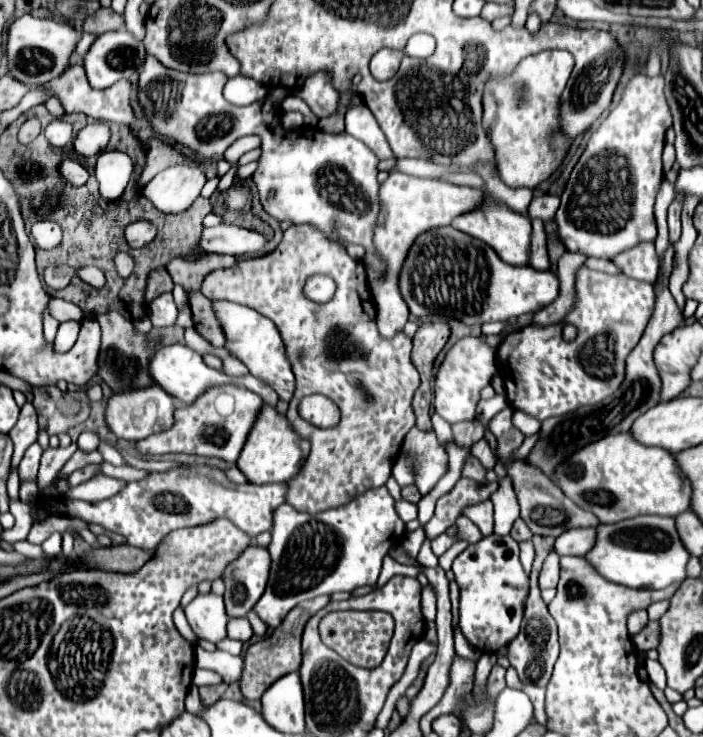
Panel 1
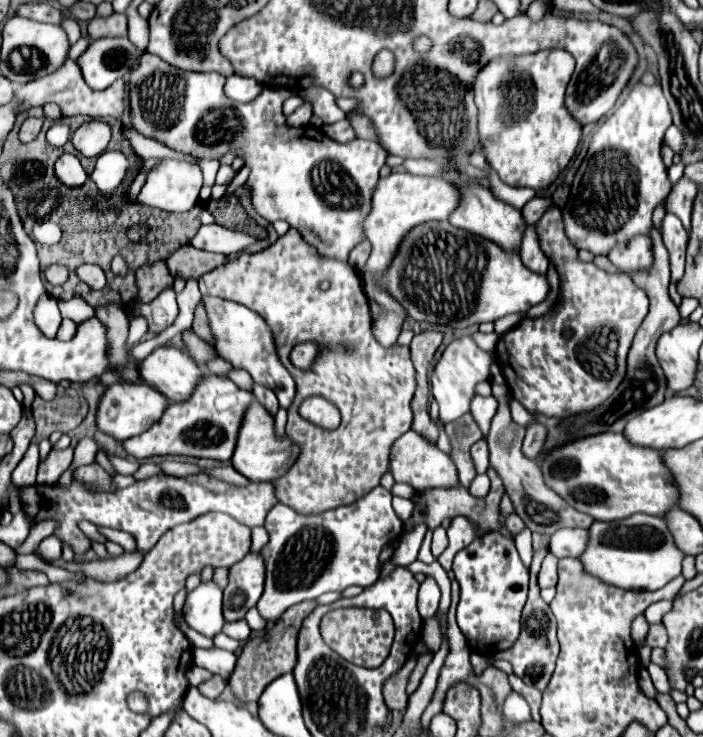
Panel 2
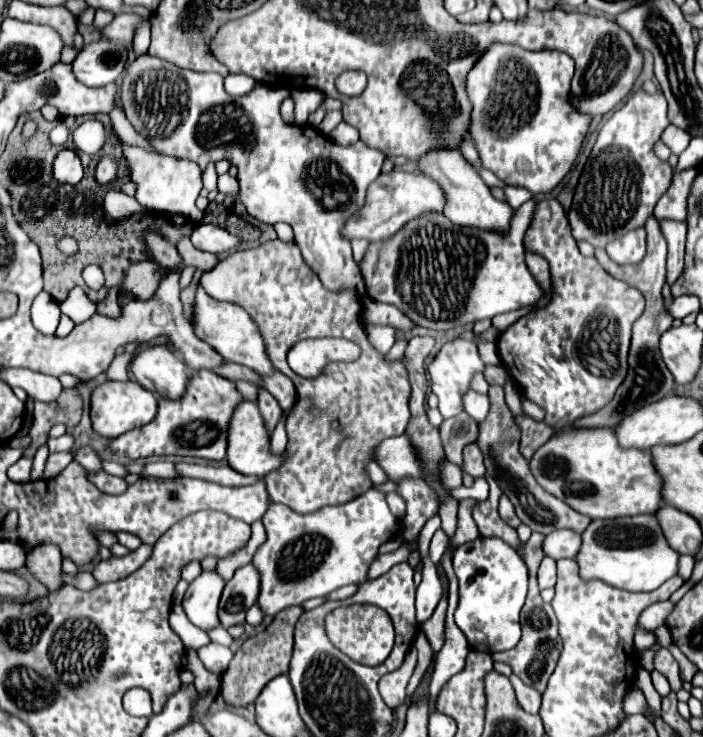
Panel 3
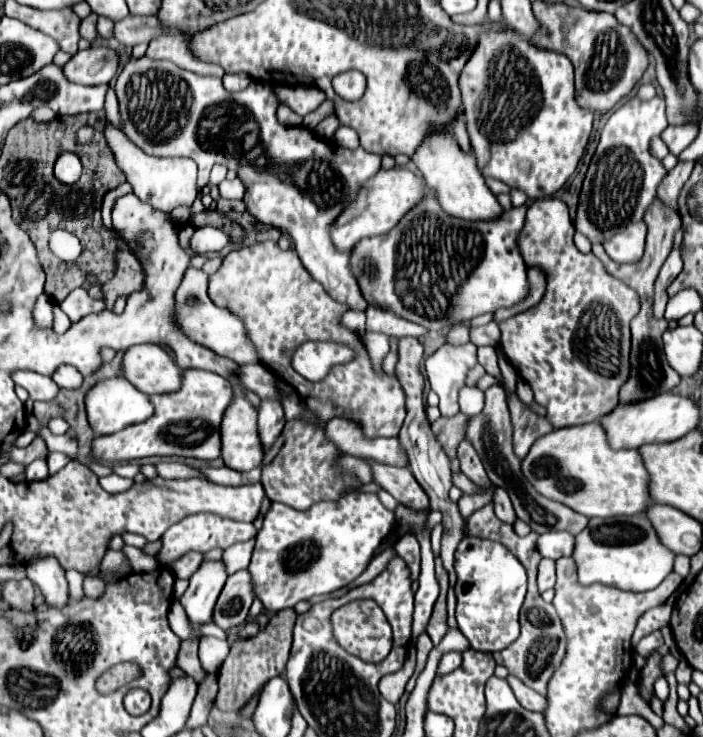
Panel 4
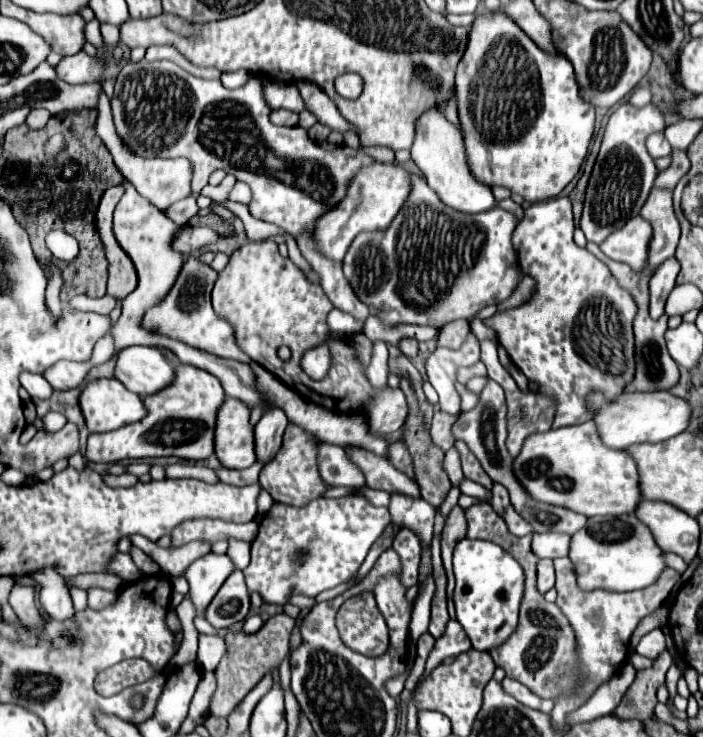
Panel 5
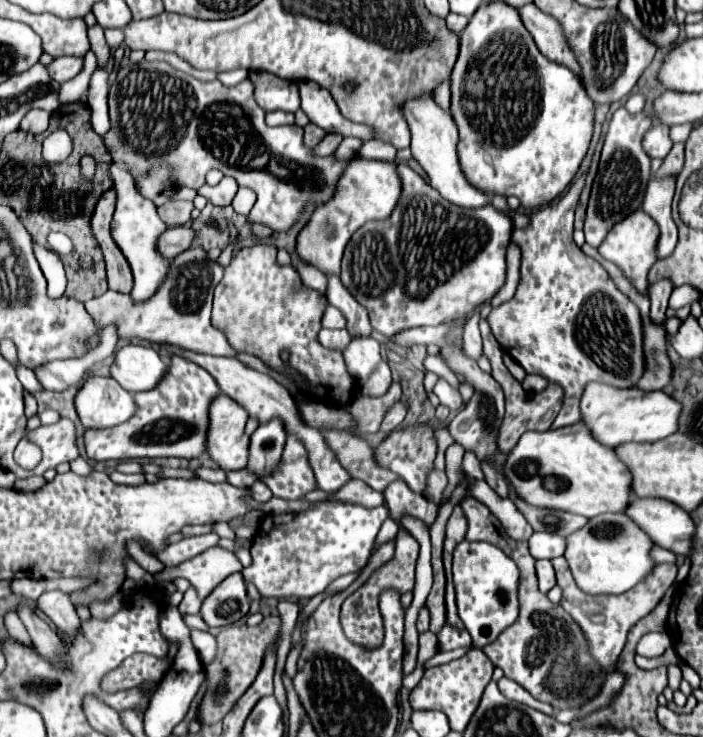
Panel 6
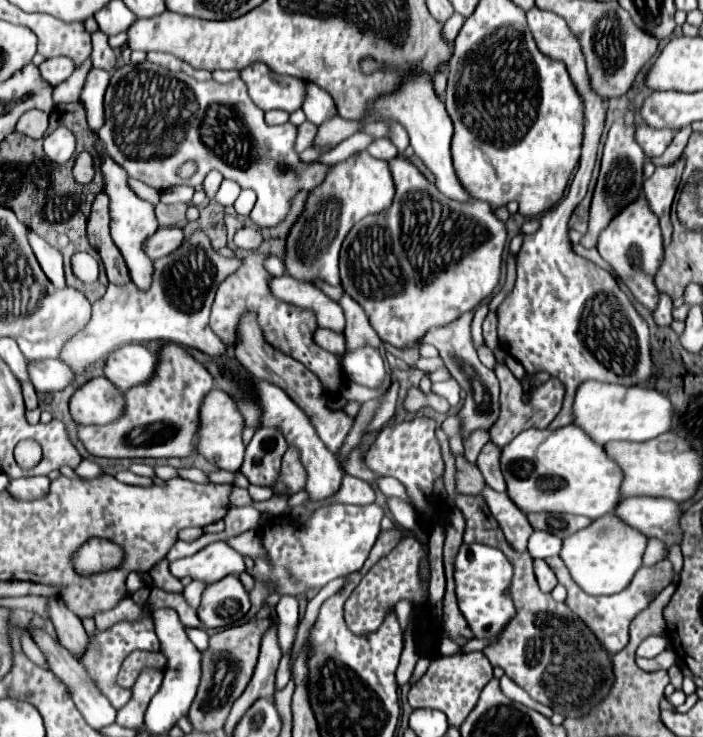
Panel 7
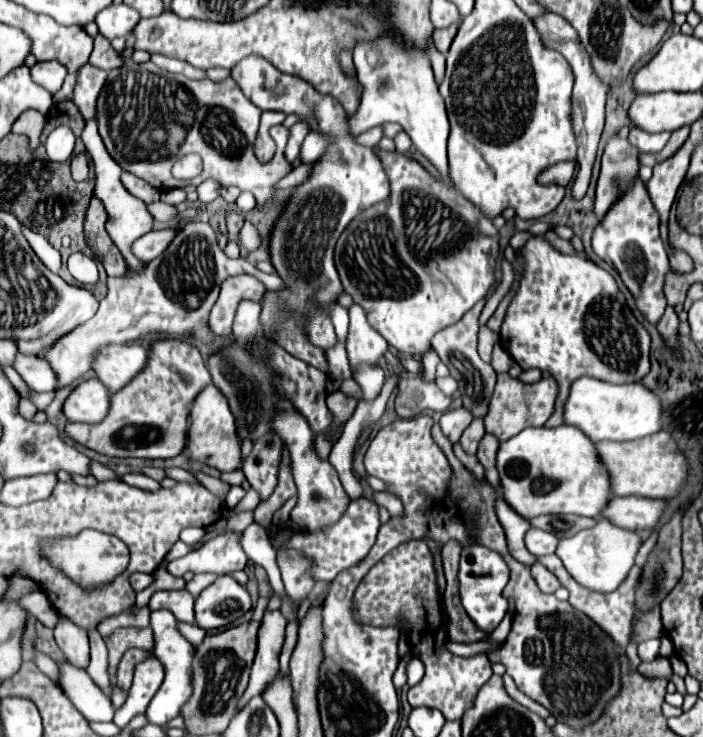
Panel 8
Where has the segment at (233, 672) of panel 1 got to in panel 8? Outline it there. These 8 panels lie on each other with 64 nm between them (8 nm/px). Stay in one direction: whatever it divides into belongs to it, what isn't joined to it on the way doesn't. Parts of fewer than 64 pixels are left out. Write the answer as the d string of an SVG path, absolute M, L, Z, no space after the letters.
M178 622L178 630L180 630L180 634L182 634L188 642L192 642L194 646L196 646L198 642L202 642L204 636L206 636L206 630L202 630L202 628L196 626L196 624L184 624L184 622Z

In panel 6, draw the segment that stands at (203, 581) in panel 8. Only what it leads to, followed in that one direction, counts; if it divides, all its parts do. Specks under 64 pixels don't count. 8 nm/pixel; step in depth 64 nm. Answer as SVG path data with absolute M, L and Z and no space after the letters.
M190 586L190 588L184 592L184 600L180 602L178 610L180 610L182 614L194 614L194 612L200 610L200 604L202 604L202 600L198 600L198 596L196 596L196 592L194 592L194 586Z

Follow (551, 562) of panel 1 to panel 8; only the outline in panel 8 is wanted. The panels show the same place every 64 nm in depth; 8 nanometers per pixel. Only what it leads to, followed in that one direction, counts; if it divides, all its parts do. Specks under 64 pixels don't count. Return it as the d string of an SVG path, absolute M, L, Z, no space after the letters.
M538 562L532 566L532 578L536 580L536 584L540 586L542 592L552 594L552 592L556 592L560 588L558 578L550 570L546 570L542 564L538 564Z

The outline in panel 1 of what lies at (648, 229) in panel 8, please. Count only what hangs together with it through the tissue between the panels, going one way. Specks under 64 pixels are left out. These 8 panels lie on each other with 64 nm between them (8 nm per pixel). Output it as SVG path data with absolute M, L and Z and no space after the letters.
M650 242L650 244L636 244L634 248L614 256L612 262L626 276L630 276L634 280L644 280L644 282L650 282L650 284L654 284L654 280L656 280L658 256L656 256L654 242Z

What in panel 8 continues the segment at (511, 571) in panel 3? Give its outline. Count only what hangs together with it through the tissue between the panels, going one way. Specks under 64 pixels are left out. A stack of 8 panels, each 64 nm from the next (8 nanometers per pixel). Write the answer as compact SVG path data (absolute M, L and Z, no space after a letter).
M480 544L462 548L460 574L458 574L458 578L460 578L460 598L462 598L462 604L468 612L468 616L484 632L492 632L508 612L508 602L502 596L502 590L508 584L508 576L510 576L510 570L508 570L506 562L502 560L502 556L498 552L492 552L490 548L480 546Z

